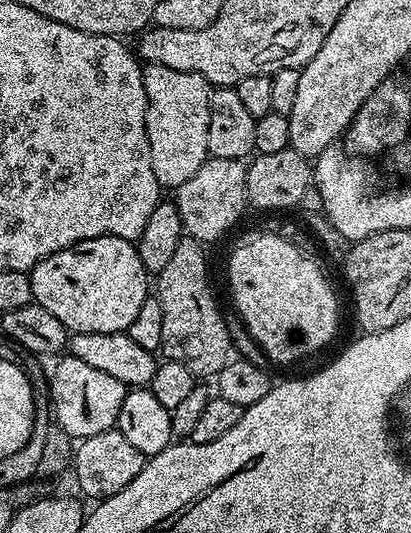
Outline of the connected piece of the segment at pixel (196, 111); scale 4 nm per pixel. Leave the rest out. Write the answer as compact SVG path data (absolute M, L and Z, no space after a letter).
M147 65L143 71L143 82L147 96L145 127L153 175L157 175L160 187L174 191L208 159L209 99L213 86L201 75L173 71L173 67L164 65Z

